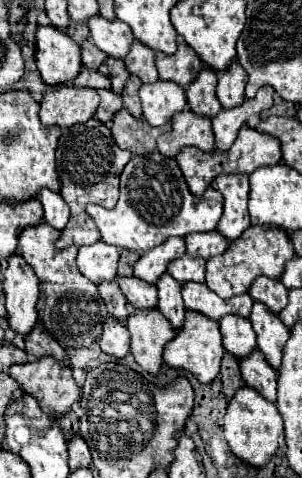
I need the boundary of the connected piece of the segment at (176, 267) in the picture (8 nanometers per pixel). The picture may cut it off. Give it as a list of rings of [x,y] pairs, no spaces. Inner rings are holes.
[[[189,253],[173,259],[167,269],[179,283],[187,281],[205,281],[205,259],[201,257],[191,257]]]

